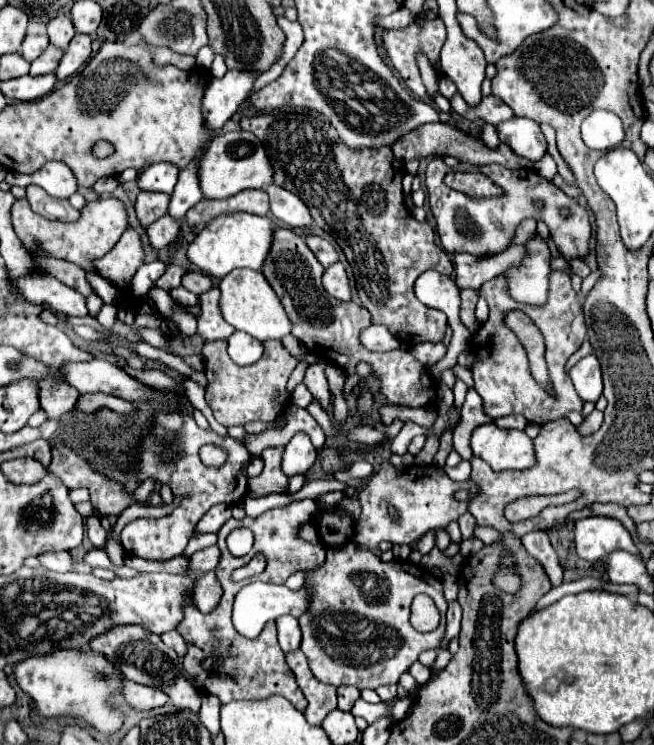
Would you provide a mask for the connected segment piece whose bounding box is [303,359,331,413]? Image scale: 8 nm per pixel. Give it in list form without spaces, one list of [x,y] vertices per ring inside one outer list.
[[[323,359],[317,361],[317,363],[313,363],[313,365],[309,365],[303,383],[309,387],[309,391],[313,393],[313,397],[319,399],[321,407],[331,413],[331,403],[329,403],[331,393],[329,393],[329,383],[327,383],[327,377],[325,377],[325,369],[327,369],[329,365],[331,365],[331,363],[327,363],[327,361],[323,361]]]

